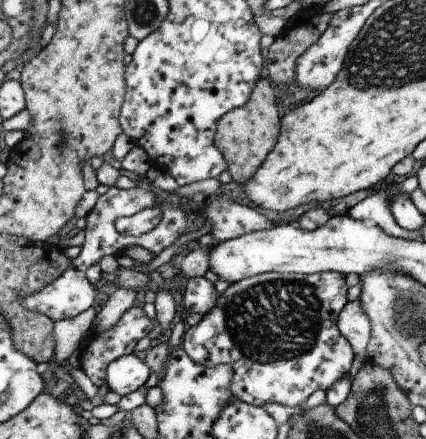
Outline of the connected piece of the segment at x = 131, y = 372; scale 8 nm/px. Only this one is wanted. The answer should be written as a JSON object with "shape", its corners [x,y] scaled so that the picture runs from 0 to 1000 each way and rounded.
{"shape":[[[298,806],[251,834],[249,872],[256,891],[289,904],[336,882],[352,850],[343,825],[312,806]]]}

